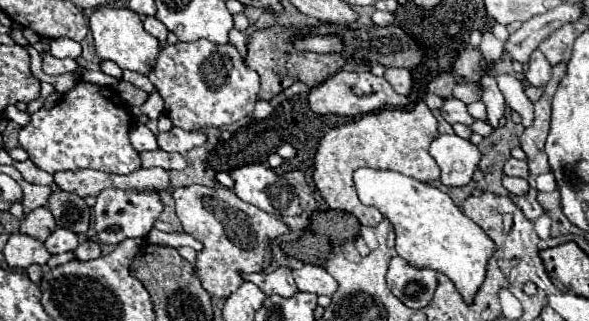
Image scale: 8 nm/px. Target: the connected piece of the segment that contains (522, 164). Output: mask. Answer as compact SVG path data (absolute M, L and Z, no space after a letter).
M509 159L505 163L505 175L509 177L527 177L529 175L529 167L527 167L527 161L519 161L519 159Z

